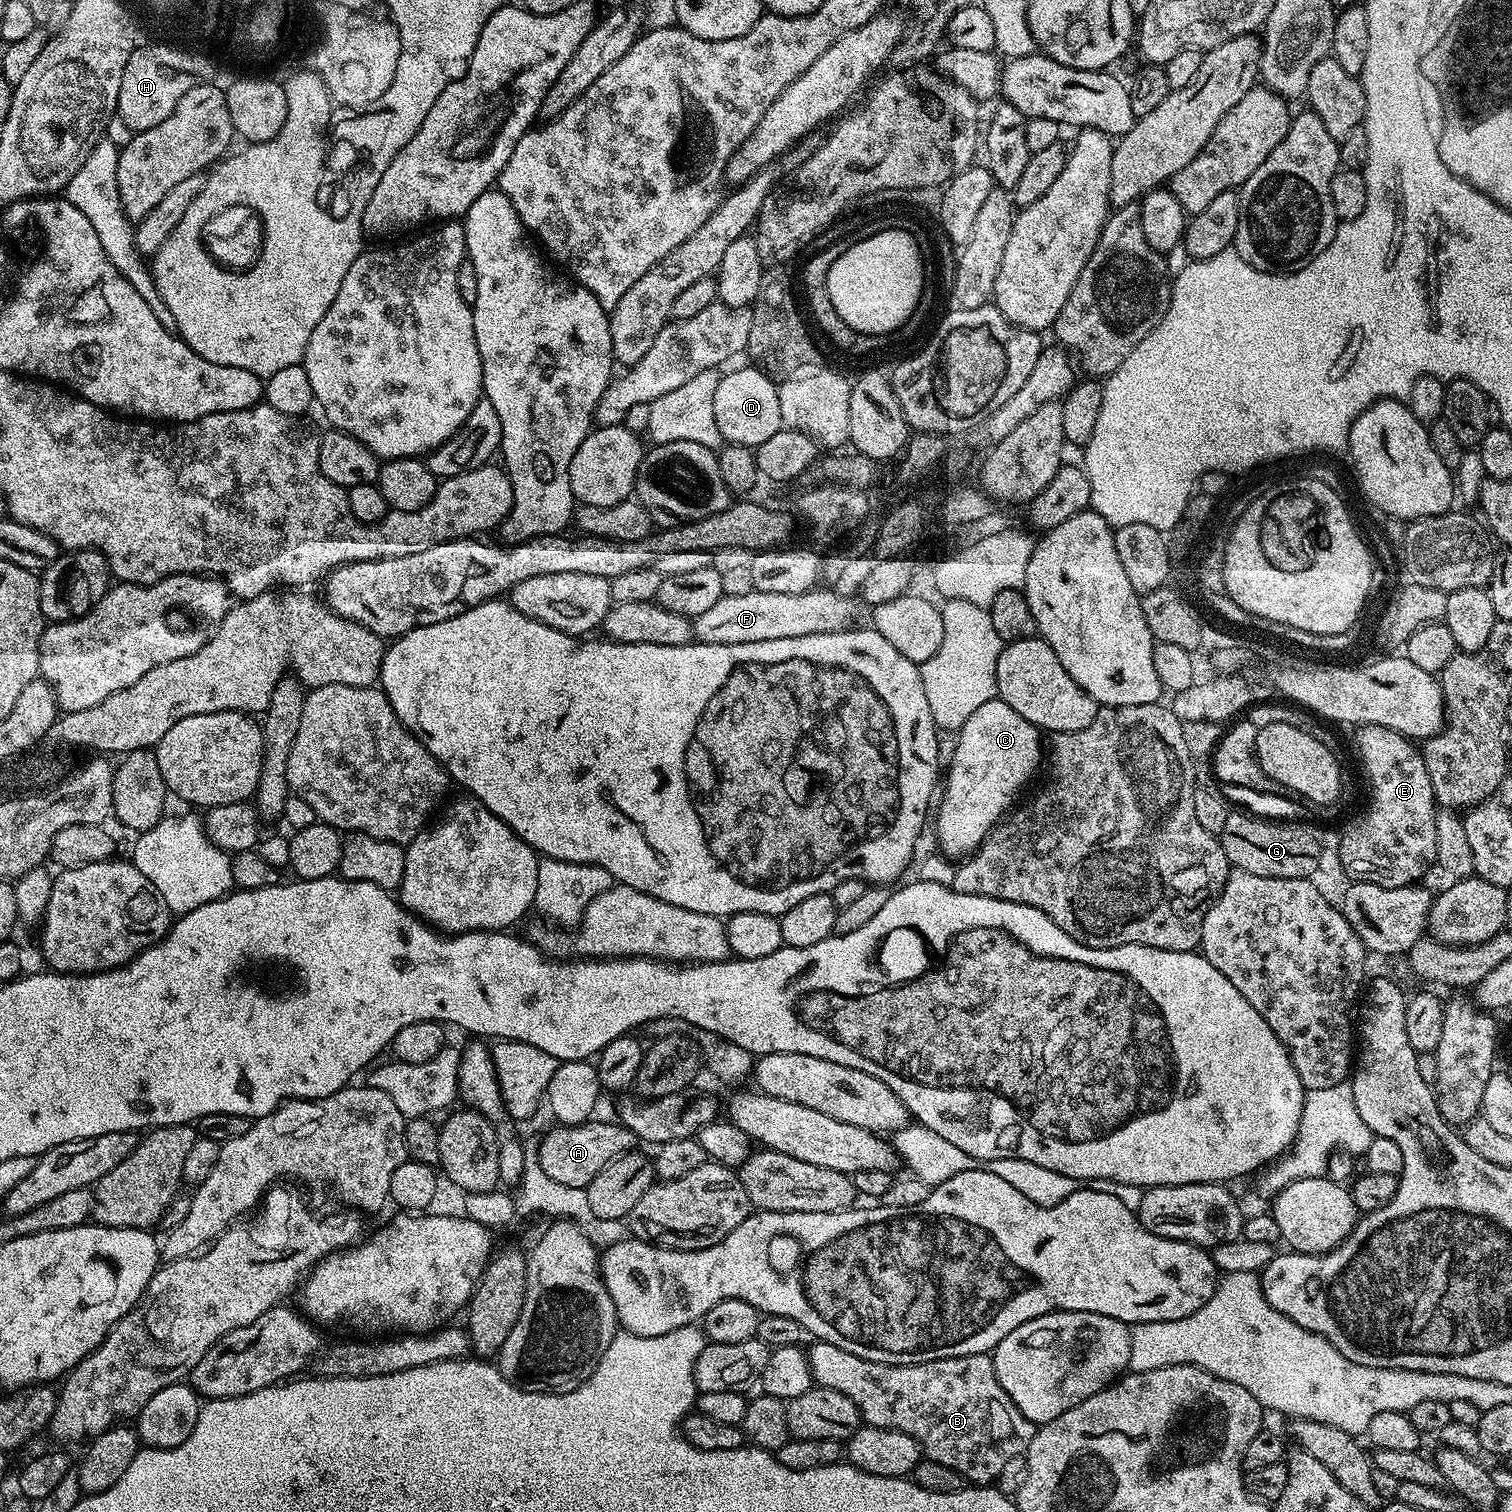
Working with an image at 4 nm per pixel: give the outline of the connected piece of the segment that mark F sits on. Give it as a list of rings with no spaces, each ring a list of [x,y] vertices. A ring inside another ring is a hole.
[[[817,586],[806,594],[766,594],[753,590],[750,594],[724,596],[706,614],[692,620],[695,639],[701,644],[741,644],[742,642],[766,642],[774,638],[802,638],[806,634],[830,634],[846,632],[861,623],[860,615],[865,615],[866,608],[855,595],[847,596],[844,592],[831,592],[830,589]]]

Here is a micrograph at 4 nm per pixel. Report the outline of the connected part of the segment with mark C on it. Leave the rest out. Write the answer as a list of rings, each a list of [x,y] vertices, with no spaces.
[[[996,698],[987,705],[987,712],[988,716],[972,716],[959,728],[957,736],[960,737],[956,740],[952,765],[948,768],[948,785],[945,788],[943,785],[934,812],[939,851],[948,858],[963,858],[975,852],[989,830],[996,827],[1017,803],[1020,788],[1031,782],[1039,768],[1041,771],[1046,756],[1045,745],[1040,745],[1041,729],[1026,722],[1018,710],[1010,710],[1006,702]]]

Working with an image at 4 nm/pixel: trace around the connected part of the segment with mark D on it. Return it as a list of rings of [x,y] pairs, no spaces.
[[[755,366],[740,368],[737,372],[724,372],[718,382],[718,390],[714,390],[714,422],[722,434],[725,442],[730,444],[741,444],[755,450],[766,438],[778,434],[781,430],[780,407],[778,406],[778,384],[771,380],[765,372]]]

